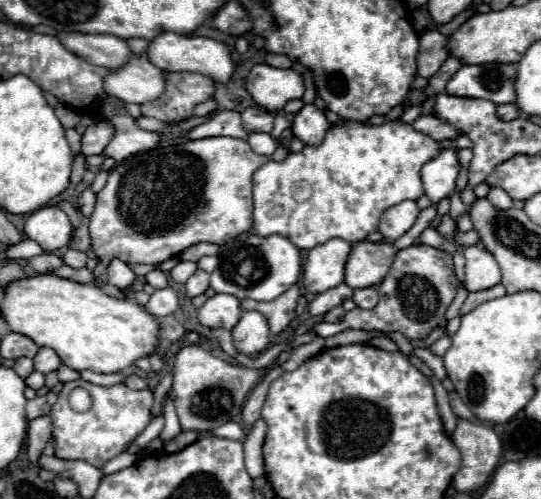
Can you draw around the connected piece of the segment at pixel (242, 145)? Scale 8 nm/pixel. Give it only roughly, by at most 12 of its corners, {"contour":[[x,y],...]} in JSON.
{"contour":[[247,141],[159,145],[89,217],[105,267],[161,263],[253,227]]}

